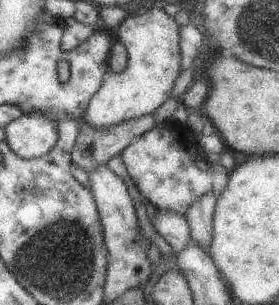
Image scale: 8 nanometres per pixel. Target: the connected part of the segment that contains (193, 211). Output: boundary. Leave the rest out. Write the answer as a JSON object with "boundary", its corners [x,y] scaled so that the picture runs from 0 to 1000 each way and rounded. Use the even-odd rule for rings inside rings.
{"boundary":[[[749,630],[685,669],[652,708],[677,744],[688,797],[713,803],[728,820],[749,807],[760,777],[760,695],[771,659],[774,652]]]}

